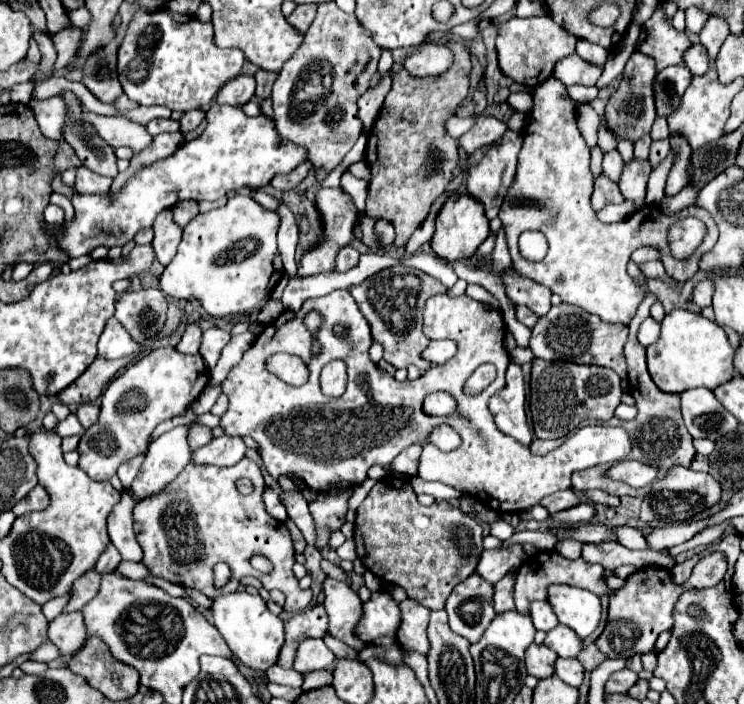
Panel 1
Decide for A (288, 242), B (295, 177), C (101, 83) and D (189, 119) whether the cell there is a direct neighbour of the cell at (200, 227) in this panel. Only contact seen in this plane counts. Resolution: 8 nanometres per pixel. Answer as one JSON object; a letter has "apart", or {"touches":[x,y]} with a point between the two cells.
{"A":{"touches":[277,241]},"B":"apart","C":"apart","D":"apart"}

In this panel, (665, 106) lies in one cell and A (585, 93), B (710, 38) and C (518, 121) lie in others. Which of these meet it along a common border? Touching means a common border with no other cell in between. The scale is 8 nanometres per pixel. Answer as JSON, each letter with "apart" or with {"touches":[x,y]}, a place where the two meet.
{"A":"apart","B":"apart","C":"apart"}

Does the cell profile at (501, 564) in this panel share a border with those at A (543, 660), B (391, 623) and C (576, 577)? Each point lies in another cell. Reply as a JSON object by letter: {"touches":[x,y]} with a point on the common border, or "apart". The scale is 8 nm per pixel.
{"A":"apart","B":"apart","C":{"touches":[520,565]}}

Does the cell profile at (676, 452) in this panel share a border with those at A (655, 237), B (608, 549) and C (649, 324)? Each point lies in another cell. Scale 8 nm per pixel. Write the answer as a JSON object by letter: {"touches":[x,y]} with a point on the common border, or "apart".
{"A":{"touches":[637,308]},"B":"apart","C":{"touches":[637,332]}}

